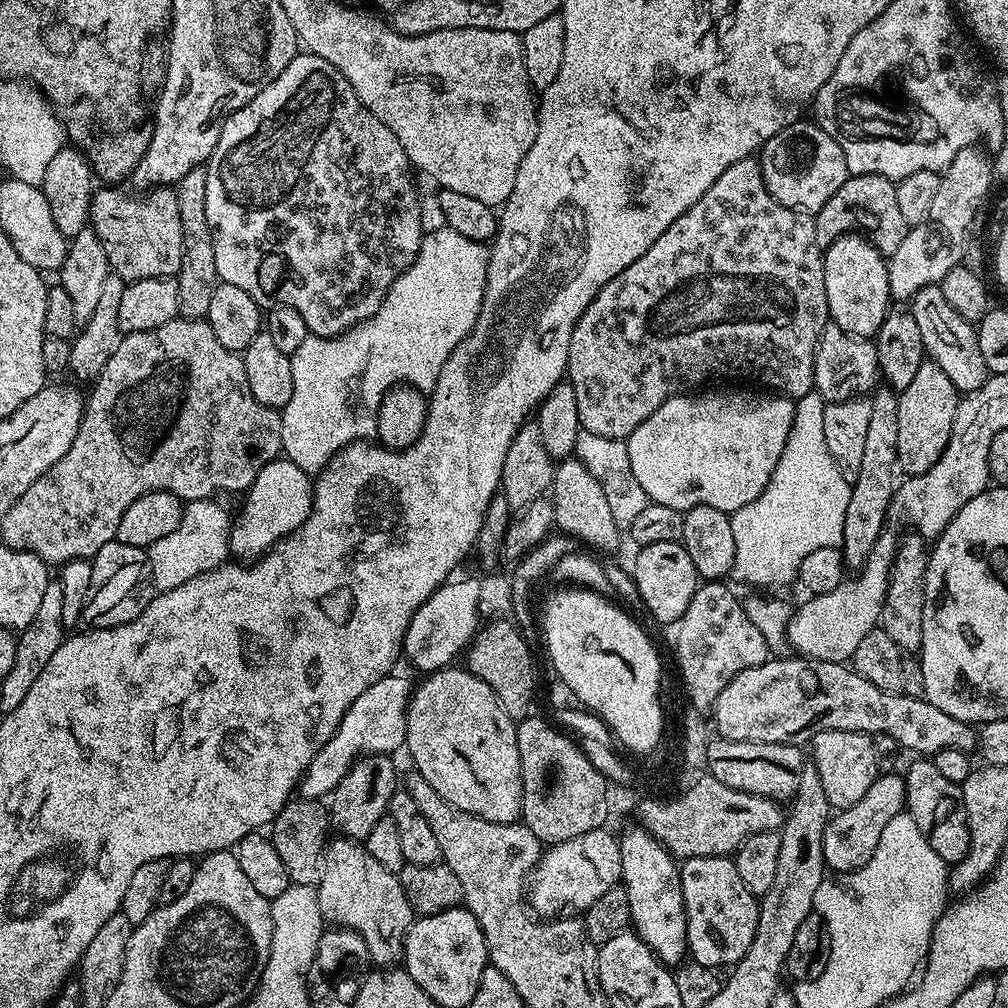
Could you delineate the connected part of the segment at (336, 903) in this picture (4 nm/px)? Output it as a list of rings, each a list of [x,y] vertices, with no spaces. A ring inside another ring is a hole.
[[[334,838],[327,841],[324,850],[323,868],[319,884],[315,886],[318,894],[318,910],[329,925],[354,930],[366,942],[369,961],[376,966],[396,966],[403,961],[406,934],[410,930],[414,913],[406,894],[400,885],[397,873],[386,870],[364,849],[363,843],[347,838]]]

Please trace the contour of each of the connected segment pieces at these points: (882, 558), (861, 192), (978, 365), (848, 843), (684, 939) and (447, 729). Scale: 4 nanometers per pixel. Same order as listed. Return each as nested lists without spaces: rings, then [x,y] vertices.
[[[885,530],[874,550],[870,550],[870,558],[866,558],[864,567],[853,575],[856,576],[853,580],[852,577],[845,578],[830,594],[809,595],[808,601],[793,611],[792,619],[788,621],[786,640],[789,645],[796,647],[793,649],[799,655],[809,660],[825,660],[835,664],[851,661],[862,638],[879,625],[888,589],[888,572],[896,556],[897,543],[897,533]]]
[[[878,174],[849,175],[848,180],[842,182],[842,186],[838,186],[834,198],[830,198],[830,202],[826,202],[826,206],[822,206],[815,212],[814,219],[816,241],[822,250],[832,244],[837,236],[859,230],[872,241],[872,245],[885,258],[892,256],[894,250],[898,250],[898,245],[901,244],[902,238],[906,238],[910,227],[906,218],[902,218],[902,214],[898,210],[895,183]]]
[[[931,284],[918,290],[918,294],[910,301],[910,311],[918,322],[918,330],[922,333],[927,359],[942,366],[946,378],[954,382],[957,392],[967,394],[978,391],[987,382],[990,373],[978,346],[973,321],[962,318],[962,314],[957,314],[950,307],[950,302],[946,302],[939,284]]]
[[[877,775],[876,781],[854,802],[854,806],[839,809],[829,819],[824,837],[822,838],[822,850],[824,851],[824,862],[833,873],[843,874],[845,872],[857,872],[874,854],[878,846],[878,838],[882,838],[882,830],[890,823],[899,812],[906,808],[906,786],[903,775]]]
[[[643,826],[628,828],[619,833],[622,854],[622,887],[630,898],[631,927],[650,950],[669,966],[680,966],[689,955],[686,906],[682,898],[680,864]]]
[[[449,666],[437,672],[429,672],[423,677],[421,684],[412,689],[412,701],[408,703],[406,718],[406,753],[417,768],[419,779],[430,782],[450,806],[458,810],[466,810],[466,814],[474,814],[483,820],[499,824],[515,824],[521,819],[524,811],[524,795],[522,794],[522,766],[518,758],[518,742],[516,741],[516,724],[506,714],[506,710],[498,702],[494,690],[482,682],[467,667]]]

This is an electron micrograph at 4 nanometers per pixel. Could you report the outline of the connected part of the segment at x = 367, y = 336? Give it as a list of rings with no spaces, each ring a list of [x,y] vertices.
[[[440,226],[437,232],[429,231],[427,235],[425,235],[422,246],[416,255],[415,262],[397,276],[392,284],[391,290],[382,302],[382,306],[370,319],[356,324],[340,337],[308,335],[301,346],[298,346],[298,350],[295,351],[295,354],[291,356],[294,393],[290,396],[290,402],[288,402],[280,412],[283,442],[281,451],[288,460],[293,461],[296,466],[302,469],[303,472],[307,472],[310,476],[317,475],[321,469],[327,467],[327,464],[332,460],[333,456],[335,456],[337,452],[340,452],[341,449],[345,448],[346,445],[369,439],[375,435],[378,410],[381,408],[382,398],[389,389],[401,384],[410,384],[413,388],[416,388],[422,393],[431,393],[438,382],[438,374],[442,374],[442,366],[446,366],[450,354],[471,334],[472,328],[476,324],[476,319],[480,313],[480,307],[482,306],[484,291],[486,290],[489,253],[490,248],[487,243],[479,240],[471,240],[470,238],[462,238],[462,234],[458,234],[452,228]]]

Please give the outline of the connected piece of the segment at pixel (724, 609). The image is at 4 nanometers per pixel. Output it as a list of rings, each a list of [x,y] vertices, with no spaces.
[[[704,582],[697,587],[686,614],[675,625],[676,664],[688,691],[687,703],[701,710],[711,710],[716,705],[718,694],[742,670],[762,666],[770,658],[766,638],[758,626],[750,622],[744,600],[736,597],[724,582]]]

